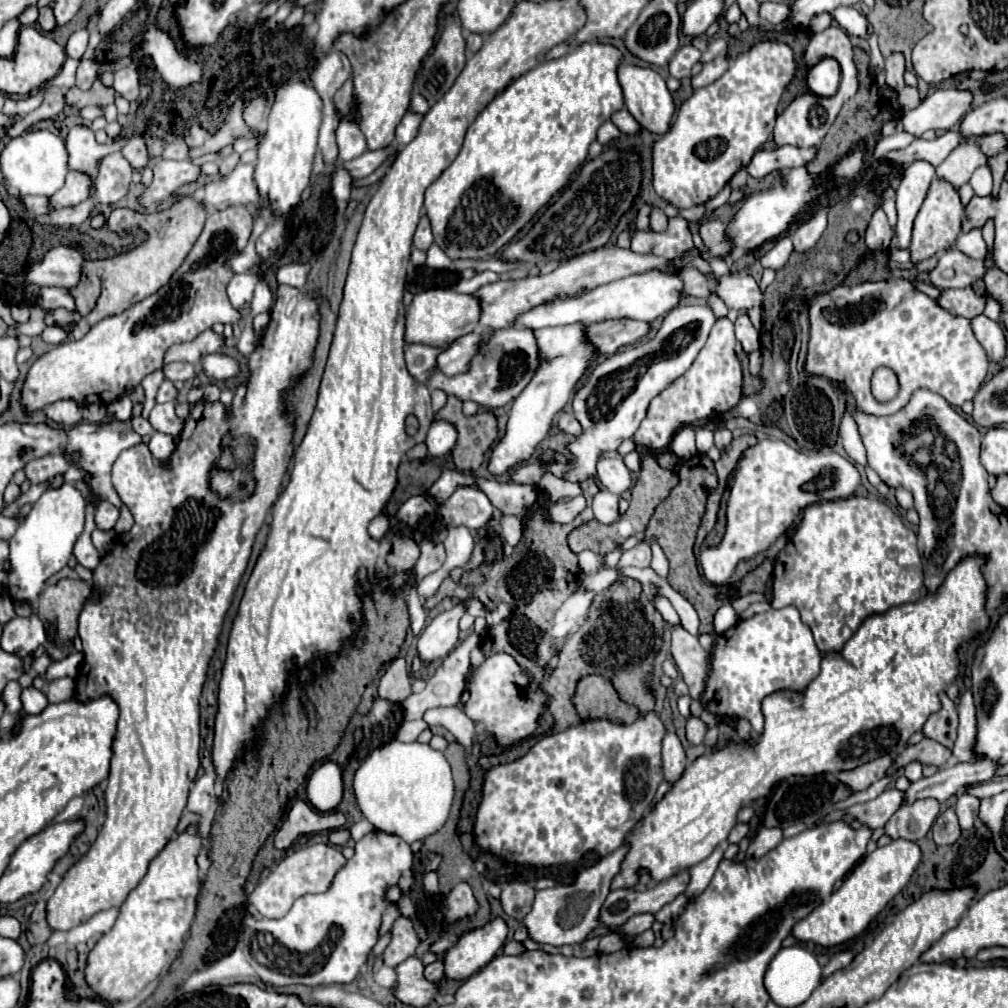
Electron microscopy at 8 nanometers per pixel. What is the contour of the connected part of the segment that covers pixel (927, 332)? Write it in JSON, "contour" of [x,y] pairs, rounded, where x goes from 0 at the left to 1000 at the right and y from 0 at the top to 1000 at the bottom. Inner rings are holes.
{"contour":[[[879,277],[879,279],[857,279],[847,285],[831,283],[823,291],[806,297],[804,338],[802,338],[798,368],[802,372],[821,374],[823,378],[831,380],[837,390],[847,394],[847,404],[839,404],[837,408],[833,422],[833,436],[841,453],[853,461],[859,461],[859,445],[855,441],[851,422],[845,412],[847,406],[861,412],[885,412],[897,406],[903,392],[913,384],[923,386],[935,392],[942,402],[952,404],[956,398],[966,396],[968,388],[974,384],[980,368],[980,354],[976,350],[976,344],[968,338],[960,316],[948,314],[938,307],[933,307],[933,303],[929,303],[929,297],[911,289],[901,277]],[[871,364],[883,364],[891,372],[893,390],[883,400],[871,400],[863,390],[863,374]]]}

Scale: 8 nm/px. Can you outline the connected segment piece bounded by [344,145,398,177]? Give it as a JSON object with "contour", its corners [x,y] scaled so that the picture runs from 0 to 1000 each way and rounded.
{"contour":[[[391,144],[375,148],[375,150],[363,150],[361,154],[341,160],[341,168],[345,168],[345,172],[349,172],[349,176],[363,176],[367,174],[375,164],[379,164],[383,160],[385,154],[393,152],[395,148]]]}

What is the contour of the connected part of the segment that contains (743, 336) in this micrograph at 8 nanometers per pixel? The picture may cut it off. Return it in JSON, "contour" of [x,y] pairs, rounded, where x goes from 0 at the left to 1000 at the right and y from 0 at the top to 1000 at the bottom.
{"contour":[[[734,311],[732,316],[728,318],[728,322],[730,322],[730,336],[736,340],[738,348],[740,350],[752,348],[752,344],[754,344],[754,340],[752,340],[752,328],[744,320],[742,311]]]}

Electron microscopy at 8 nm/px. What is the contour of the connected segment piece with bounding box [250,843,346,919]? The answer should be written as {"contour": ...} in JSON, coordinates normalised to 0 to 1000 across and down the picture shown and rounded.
{"contour":[[[313,836],[313,838],[306,838],[300,840],[296,844],[292,844],[290,848],[282,850],[272,862],[270,866],[256,876],[256,880],[252,882],[252,886],[248,888],[248,894],[252,896],[252,900],[266,912],[278,912],[286,906],[286,902],[290,900],[290,896],[304,888],[304,886],[319,886],[327,880],[329,870],[333,868],[333,864],[343,856],[339,844],[335,840],[327,840],[321,836]]]}

